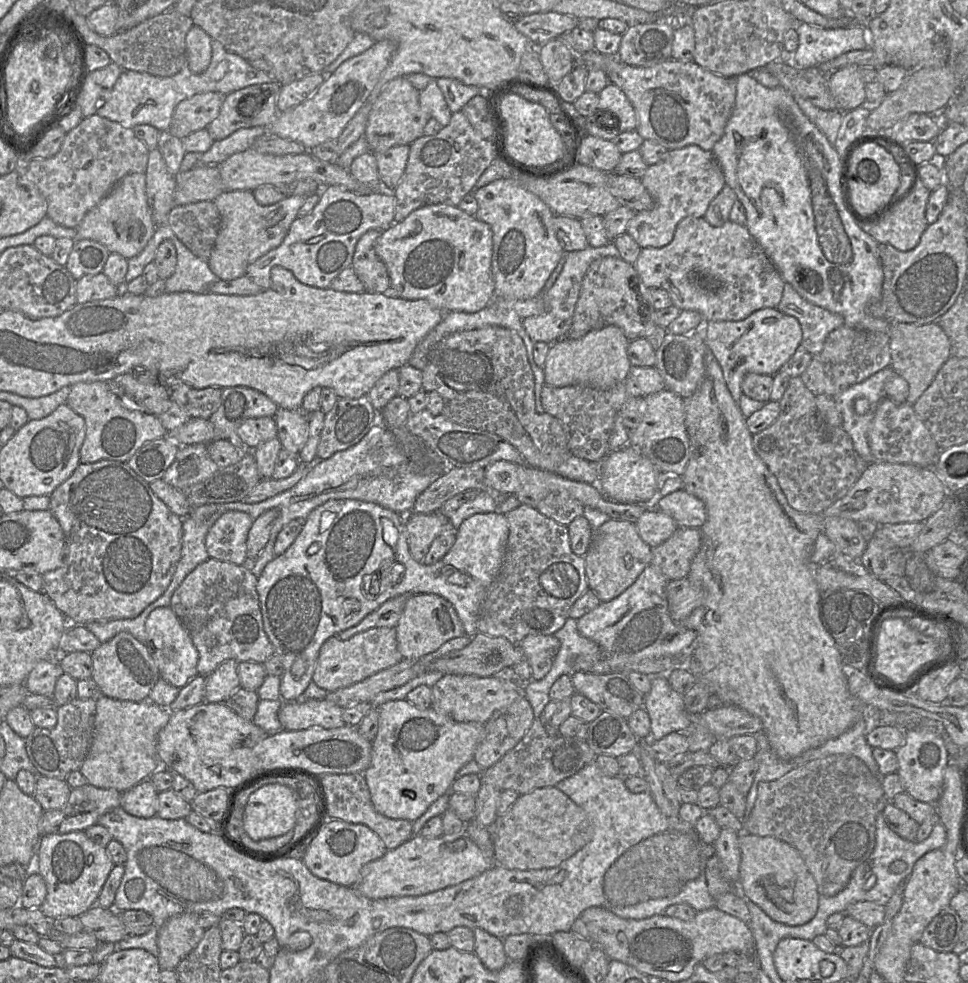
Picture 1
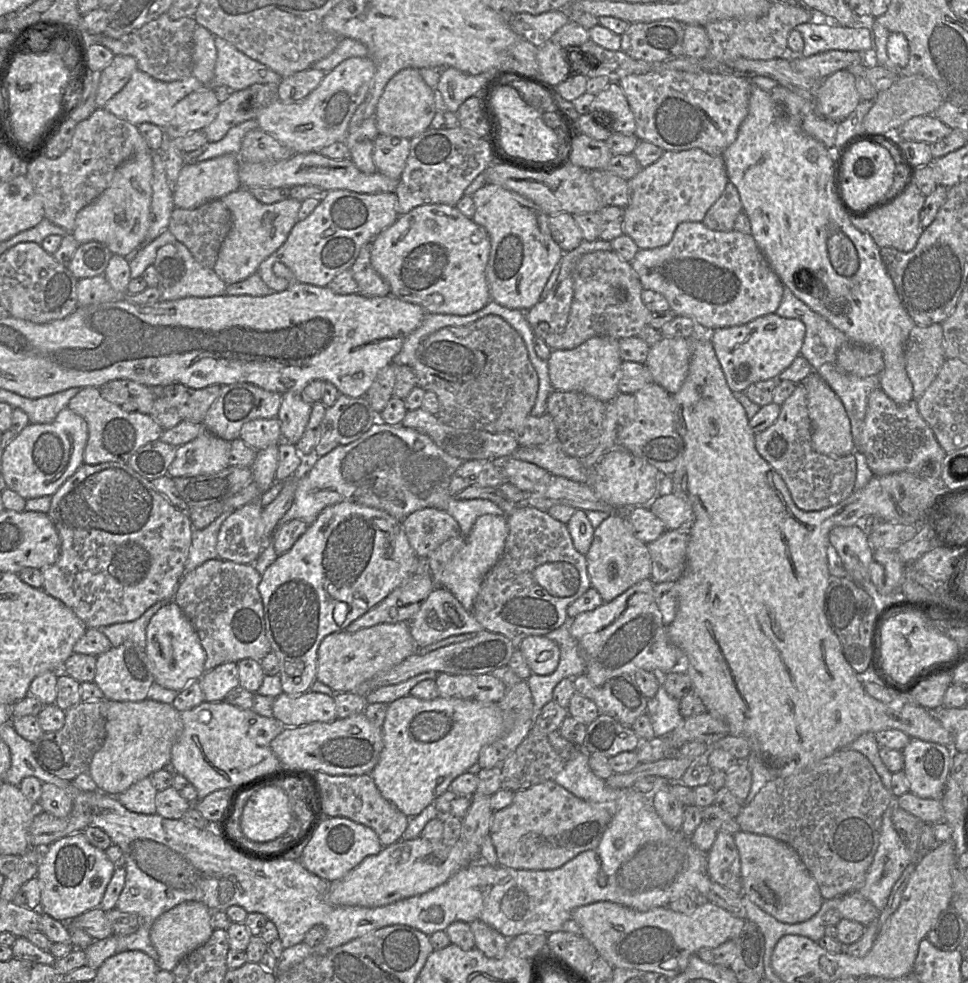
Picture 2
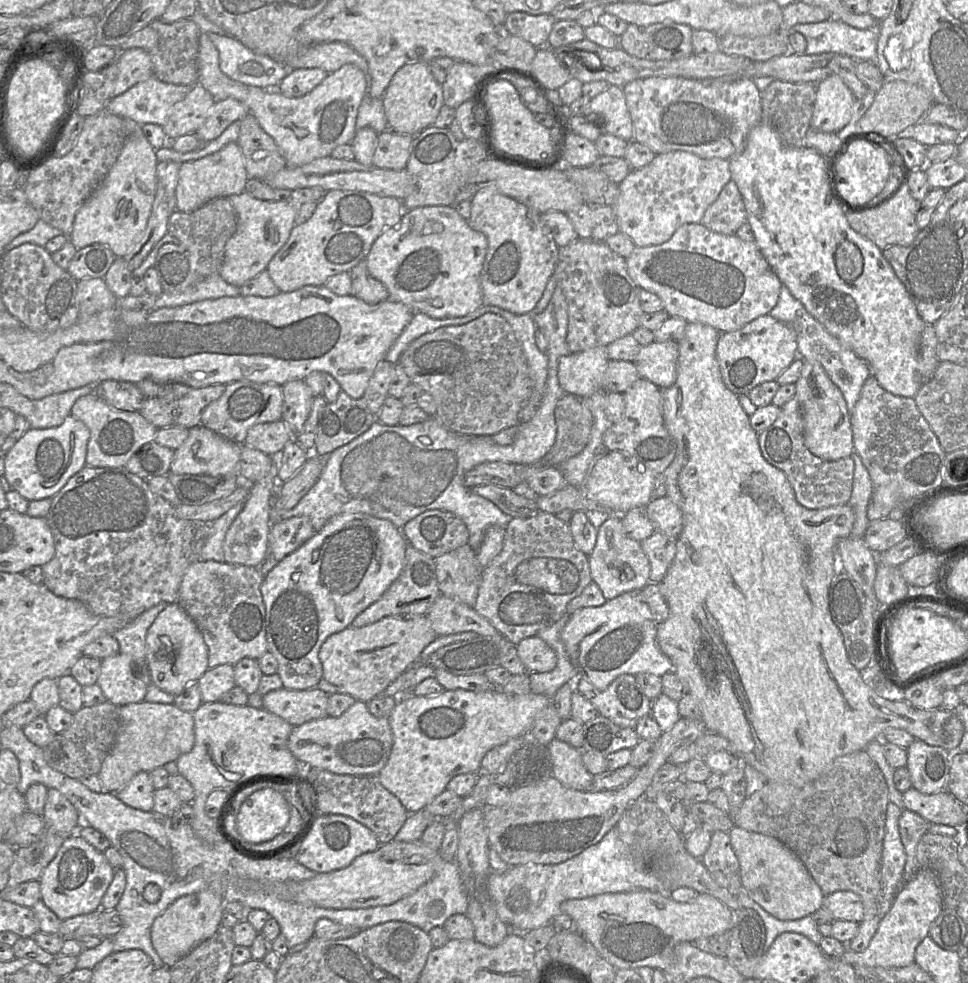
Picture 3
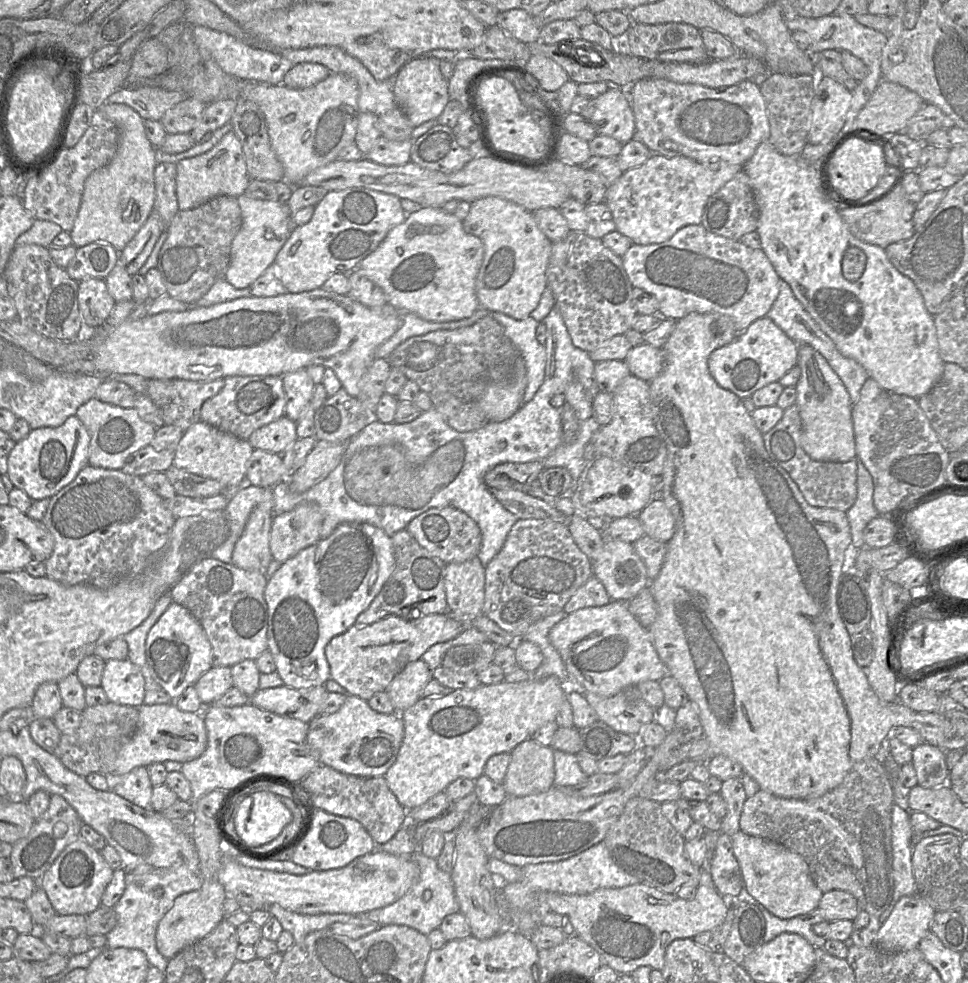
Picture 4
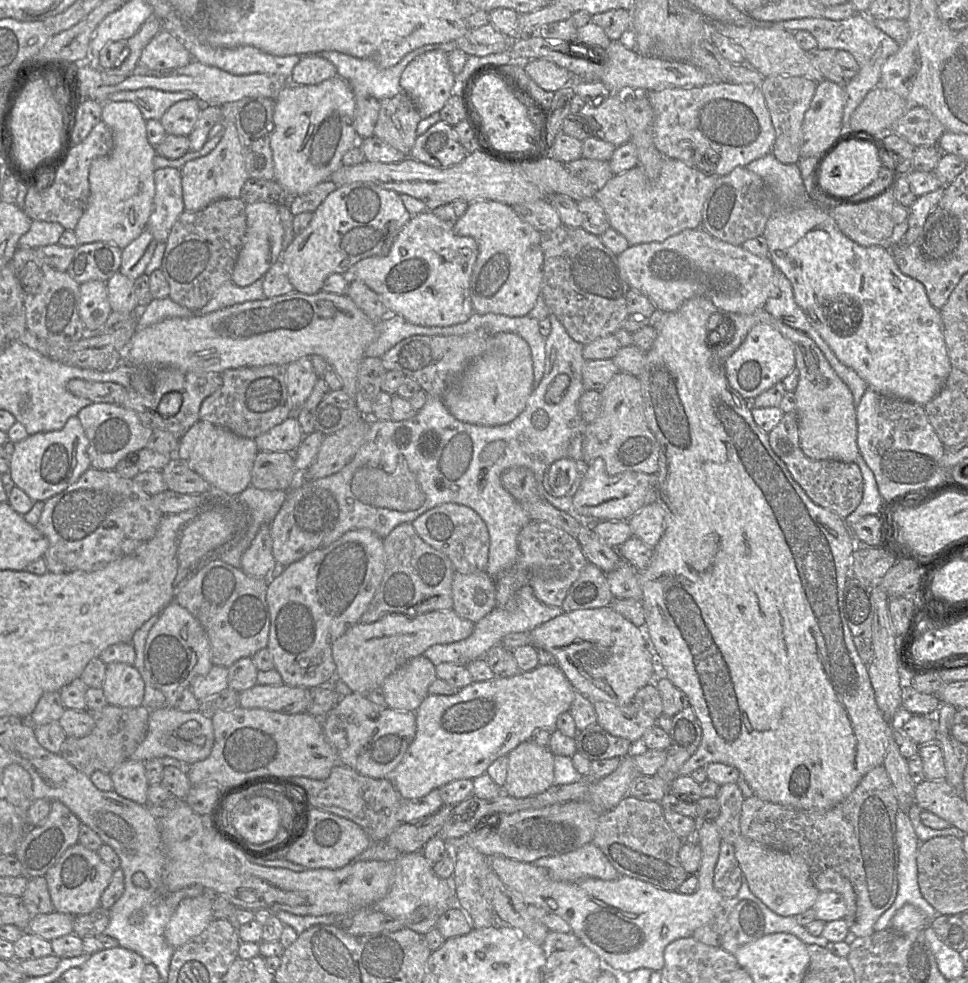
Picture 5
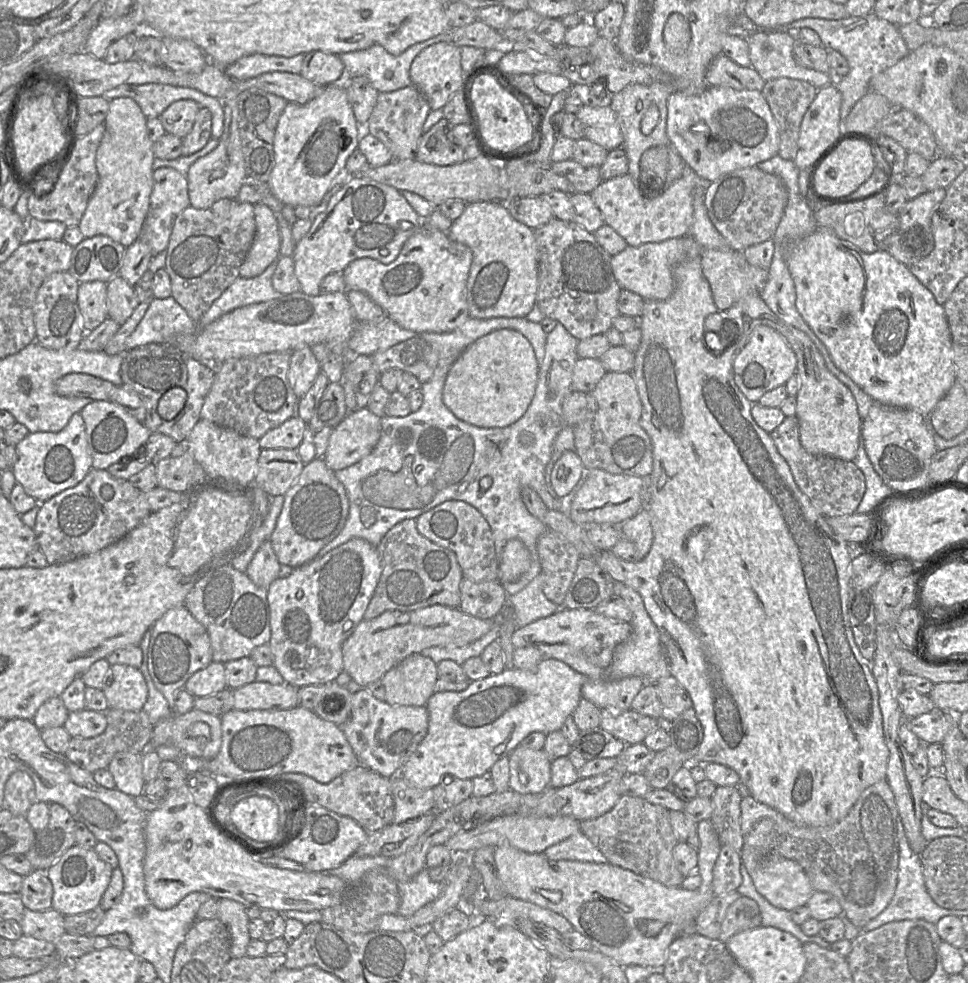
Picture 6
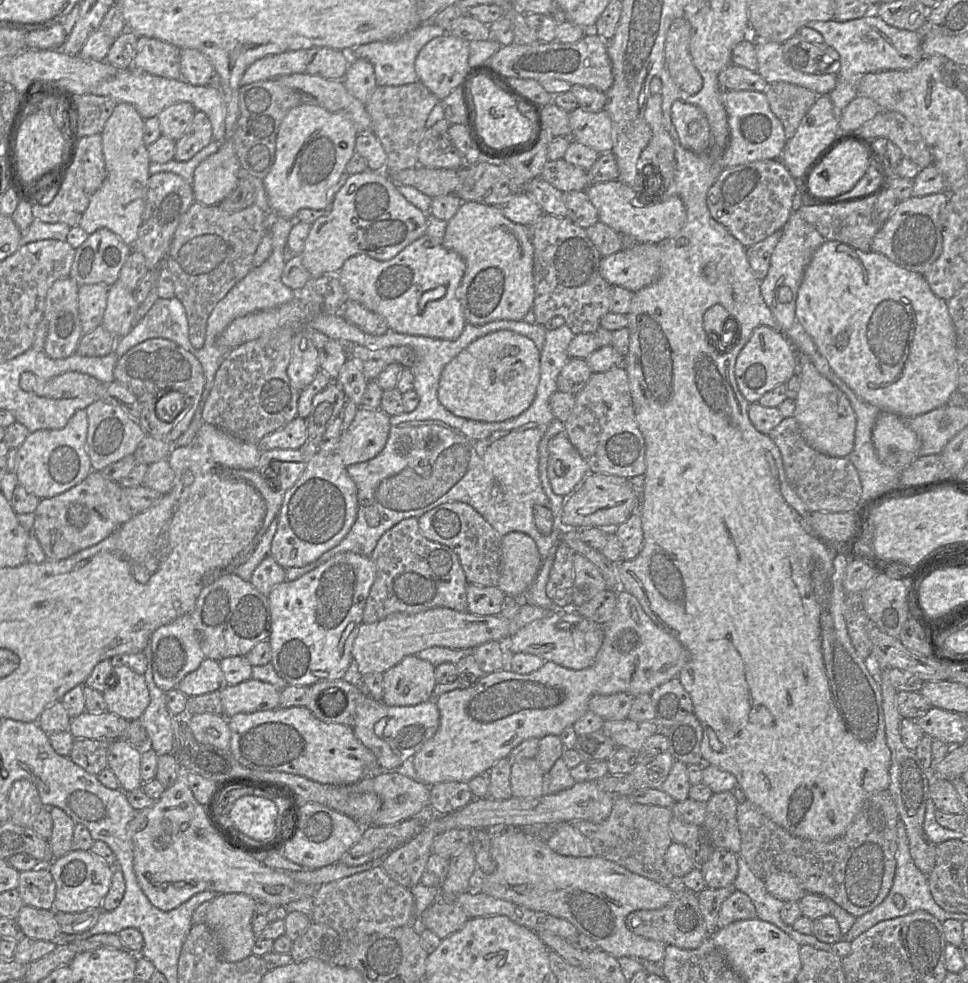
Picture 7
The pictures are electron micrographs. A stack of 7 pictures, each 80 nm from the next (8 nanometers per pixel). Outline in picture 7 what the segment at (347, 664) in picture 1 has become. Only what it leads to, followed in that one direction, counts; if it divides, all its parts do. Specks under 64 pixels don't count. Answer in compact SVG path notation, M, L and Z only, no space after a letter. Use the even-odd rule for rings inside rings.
M521 604L513 619L498 615L479 616L469 612L459 612L449 608L432 608L416 614L394 613L371 623L362 623L352 648L352 661L355 661L362 676L371 673L383 674L398 664L404 657L415 655L431 647L450 649L475 649L490 641L500 642L512 638L527 624L546 617L549 612L541 607Z

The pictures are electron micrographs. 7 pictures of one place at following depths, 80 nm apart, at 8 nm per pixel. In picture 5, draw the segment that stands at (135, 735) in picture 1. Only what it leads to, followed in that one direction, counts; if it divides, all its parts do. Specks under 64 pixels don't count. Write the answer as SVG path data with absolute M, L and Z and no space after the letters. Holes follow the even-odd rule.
M168 706L153 709L149 714L146 737L130 759L146 762L154 758L173 757L184 764L206 759L214 745L214 730L210 716L199 710L183 712Z

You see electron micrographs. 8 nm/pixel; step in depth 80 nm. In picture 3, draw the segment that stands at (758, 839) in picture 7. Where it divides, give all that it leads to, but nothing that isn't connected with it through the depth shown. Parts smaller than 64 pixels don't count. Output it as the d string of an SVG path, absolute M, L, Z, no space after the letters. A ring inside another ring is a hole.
M865 750L855 751L835 758L824 772L816 779L805 783L802 786L795 786L789 783L769 781L751 796L746 796L740 810L734 818L736 826L748 831L758 832L773 836L792 849L803 861L811 876L821 888L824 895L828 895L838 890L850 890L862 898L864 917L859 923L858 932L850 941L849 950L853 952L863 952L867 949L871 939L875 935L881 919L878 916L878 909L881 902L881 857L883 849L883 840L885 835L886 812L889 803L889 790L884 775L876 762L866 753Z

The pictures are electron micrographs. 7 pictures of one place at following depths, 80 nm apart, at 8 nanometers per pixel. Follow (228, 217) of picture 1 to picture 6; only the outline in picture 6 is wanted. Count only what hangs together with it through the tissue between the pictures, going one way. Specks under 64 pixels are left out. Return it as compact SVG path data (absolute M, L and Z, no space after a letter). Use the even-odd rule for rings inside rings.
M265 204L254 205L256 224L253 243L239 268L239 277L252 278L260 275L280 256L280 233L275 213Z

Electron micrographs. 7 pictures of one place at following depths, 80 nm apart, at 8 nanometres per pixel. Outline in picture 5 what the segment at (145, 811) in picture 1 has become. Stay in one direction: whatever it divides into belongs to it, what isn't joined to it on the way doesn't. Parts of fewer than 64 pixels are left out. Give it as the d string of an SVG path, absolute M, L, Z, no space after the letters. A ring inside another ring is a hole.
M127 759L110 775L118 795L140 805L149 803L145 762Z

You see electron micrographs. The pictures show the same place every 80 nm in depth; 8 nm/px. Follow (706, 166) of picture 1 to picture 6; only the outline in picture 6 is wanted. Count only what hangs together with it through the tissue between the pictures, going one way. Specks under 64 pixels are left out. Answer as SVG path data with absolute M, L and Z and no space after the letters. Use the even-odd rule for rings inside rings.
M686 166L680 178L657 195L652 193L651 196L646 196L651 186L653 192L659 191L659 188L655 187L656 177L650 178L647 175L647 179L643 180L642 189L626 173L603 180L590 195L601 211L605 223L622 236L629 246L639 246L689 234L693 223L694 189L701 183L701 179L693 169Z

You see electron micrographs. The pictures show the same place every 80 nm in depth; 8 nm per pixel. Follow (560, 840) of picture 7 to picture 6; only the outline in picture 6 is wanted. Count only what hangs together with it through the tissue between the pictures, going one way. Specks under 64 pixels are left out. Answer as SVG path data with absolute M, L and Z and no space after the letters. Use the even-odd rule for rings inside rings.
M581 832L573 834L544 851L550 860L572 860L580 862L607 863L608 860Z

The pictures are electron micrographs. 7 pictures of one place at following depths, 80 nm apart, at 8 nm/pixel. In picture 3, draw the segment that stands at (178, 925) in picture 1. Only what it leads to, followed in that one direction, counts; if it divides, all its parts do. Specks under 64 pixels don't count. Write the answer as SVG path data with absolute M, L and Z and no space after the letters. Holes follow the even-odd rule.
M206 888L179 897L154 920L151 928L151 941L165 967L172 967L178 960L215 933L221 924L224 904L222 888Z

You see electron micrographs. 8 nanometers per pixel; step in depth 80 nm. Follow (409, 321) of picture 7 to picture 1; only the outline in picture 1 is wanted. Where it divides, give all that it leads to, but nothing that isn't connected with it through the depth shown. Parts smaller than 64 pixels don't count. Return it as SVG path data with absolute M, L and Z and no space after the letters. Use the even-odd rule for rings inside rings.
M425 205L412 211L401 222L383 229L375 244L375 252L385 264L390 278L390 293L406 300L426 300L443 312L478 312L495 296L491 270L493 232L491 227L458 206Z

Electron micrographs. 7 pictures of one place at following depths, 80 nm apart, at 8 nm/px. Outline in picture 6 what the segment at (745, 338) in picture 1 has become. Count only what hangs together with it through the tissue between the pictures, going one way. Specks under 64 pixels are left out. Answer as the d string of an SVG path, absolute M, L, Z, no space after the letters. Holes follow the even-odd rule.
M765 325L753 329L749 340L733 363L734 382L752 404L757 403L766 392L785 385L794 373L796 373L795 353L777 331Z

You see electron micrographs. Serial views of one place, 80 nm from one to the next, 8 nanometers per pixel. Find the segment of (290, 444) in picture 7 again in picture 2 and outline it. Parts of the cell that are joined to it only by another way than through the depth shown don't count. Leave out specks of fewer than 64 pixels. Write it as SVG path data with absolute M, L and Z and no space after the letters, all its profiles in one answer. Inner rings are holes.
M277 417L254 419L245 423L239 438L255 450L262 450L282 441L280 421Z

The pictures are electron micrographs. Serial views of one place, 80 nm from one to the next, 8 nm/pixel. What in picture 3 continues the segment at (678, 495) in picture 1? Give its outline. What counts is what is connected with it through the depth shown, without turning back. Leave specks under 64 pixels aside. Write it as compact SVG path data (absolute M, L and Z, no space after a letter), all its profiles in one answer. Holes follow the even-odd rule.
M667 496L653 497L644 507L656 531L668 536L678 537L683 528L682 512Z

